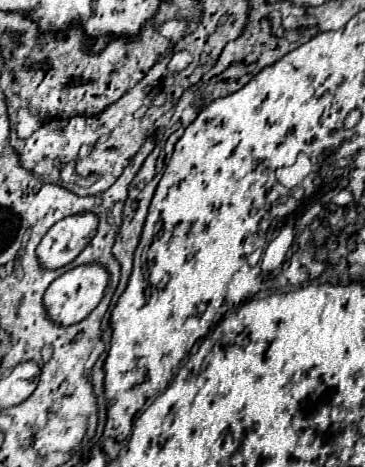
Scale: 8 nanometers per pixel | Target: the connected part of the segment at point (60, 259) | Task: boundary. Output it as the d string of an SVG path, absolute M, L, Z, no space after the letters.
M91 212L63 218L53 224L37 246L37 262L41 268L57 270L73 262L97 232L97 216Z

